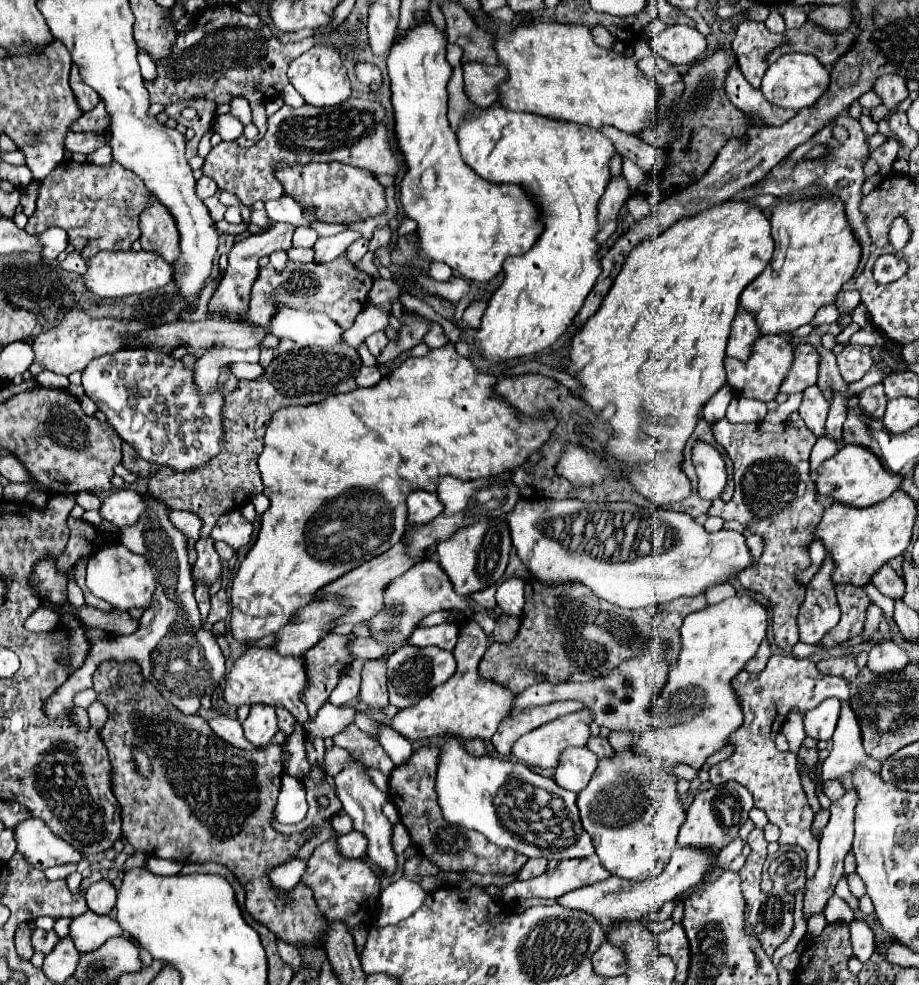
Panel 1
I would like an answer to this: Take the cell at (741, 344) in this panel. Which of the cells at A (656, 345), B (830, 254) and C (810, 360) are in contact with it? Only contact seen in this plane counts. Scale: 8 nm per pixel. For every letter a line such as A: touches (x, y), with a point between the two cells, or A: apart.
A: touches (729, 332)
B: touches (754, 317)
C: apart

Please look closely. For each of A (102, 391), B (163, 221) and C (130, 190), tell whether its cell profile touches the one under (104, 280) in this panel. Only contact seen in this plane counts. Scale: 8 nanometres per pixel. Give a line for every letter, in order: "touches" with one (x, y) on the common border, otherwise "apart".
A: apart
B: touches (157, 254)
C: touches (108, 250)

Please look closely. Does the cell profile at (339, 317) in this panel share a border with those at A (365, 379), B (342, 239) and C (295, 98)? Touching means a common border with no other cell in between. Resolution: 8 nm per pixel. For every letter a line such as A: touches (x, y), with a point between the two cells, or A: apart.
A: apart
B: touches (330, 260)
C: apart

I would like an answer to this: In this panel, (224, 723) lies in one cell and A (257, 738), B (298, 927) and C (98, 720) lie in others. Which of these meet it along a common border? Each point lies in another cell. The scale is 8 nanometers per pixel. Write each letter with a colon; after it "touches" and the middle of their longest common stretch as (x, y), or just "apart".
A: touches (246, 738)
B: touches (226, 740)
C: apart

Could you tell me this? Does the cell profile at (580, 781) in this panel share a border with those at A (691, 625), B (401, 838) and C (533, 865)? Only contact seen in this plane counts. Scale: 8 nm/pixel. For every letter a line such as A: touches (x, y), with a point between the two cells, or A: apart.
A: touches (590, 778)
B: apart
C: apart

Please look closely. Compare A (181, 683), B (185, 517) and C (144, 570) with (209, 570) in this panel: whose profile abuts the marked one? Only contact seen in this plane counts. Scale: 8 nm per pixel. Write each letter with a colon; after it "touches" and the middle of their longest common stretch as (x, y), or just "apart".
A: touches (192, 573)
B: touches (196, 551)
C: apart

